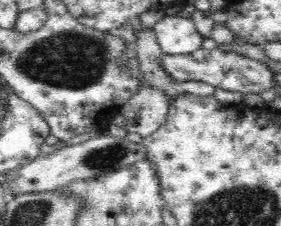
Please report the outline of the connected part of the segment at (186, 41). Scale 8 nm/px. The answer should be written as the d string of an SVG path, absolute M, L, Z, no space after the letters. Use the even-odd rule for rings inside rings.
M164 16L154 26L162 52L191 54L199 50L204 37L189 18Z

